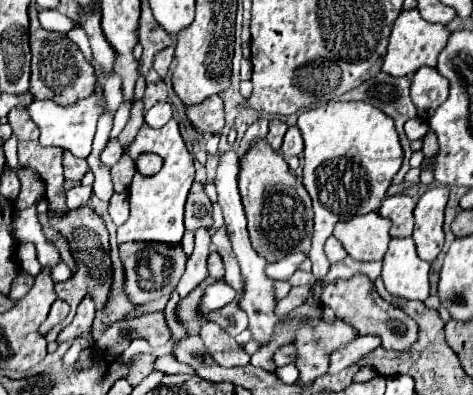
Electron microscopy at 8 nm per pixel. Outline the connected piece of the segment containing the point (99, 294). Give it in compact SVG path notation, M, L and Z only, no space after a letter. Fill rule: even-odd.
M81 207L81 209L75 209L75 211L67 211L67 213L63 213L63 215L59 215L59 213L55 213L53 209L49 209L49 211L47 211L47 217L49 217L49 225L51 225L55 231L59 231L59 233L67 239L67 243L69 243L69 247L71 247L71 253L73 253L73 257L75 257L75 263L77 263L75 275L73 275L69 281L65 281L65 283L57 283L57 285L55 285L57 297L63 299L63 301L67 301L69 307L71 307L67 319L65 319L63 323L55 325L55 327L45 335L47 341L57 341L57 335L71 323L71 319L75 317L77 305L79 305L87 295L93 297L97 309L101 309L103 305L107 305L109 293L111 293L111 283L113 283L113 267L111 267L109 243L107 243L109 231L107 231L107 225L105 225L105 221L103 221L101 215L97 215L97 213L95 213L93 209L89 209L89 207Z

